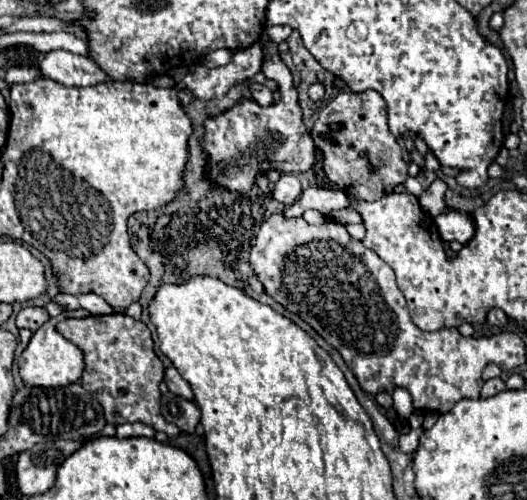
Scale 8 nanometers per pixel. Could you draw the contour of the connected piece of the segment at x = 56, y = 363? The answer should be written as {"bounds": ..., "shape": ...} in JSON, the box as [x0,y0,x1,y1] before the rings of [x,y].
{"bounds":[19,309,90,387],"shape":[[[85,309],[74,311],[63,311],[57,317],[50,318],[43,327],[39,327],[27,349],[23,351],[21,359],[19,359],[19,375],[25,381],[25,385],[37,385],[37,387],[63,387],[63,385],[71,385],[75,381],[81,379],[83,369],[85,369],[85,361],[83,361],[83,351],[73,345],[71,341],[67,341],[61,333],[57,333],[57,329],[53,329],[59,321],[65,318],[85,318],[90,313]]]}

